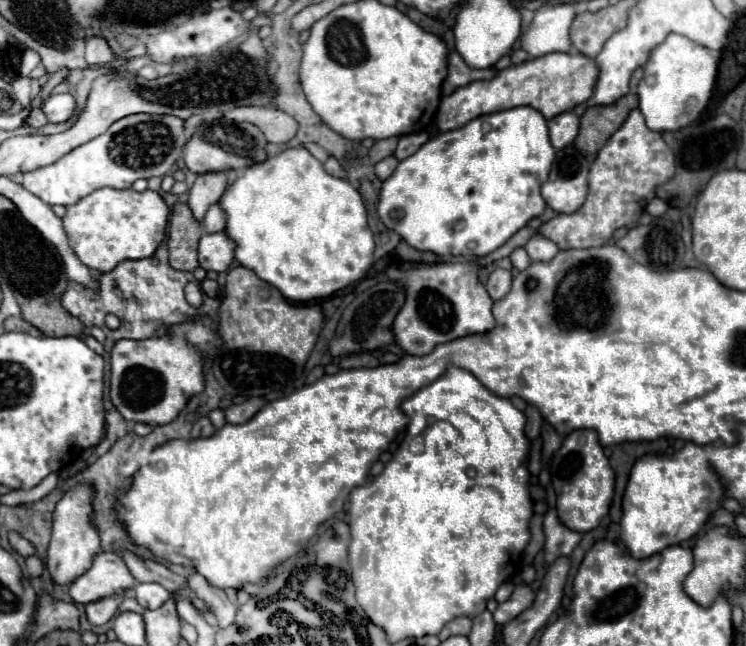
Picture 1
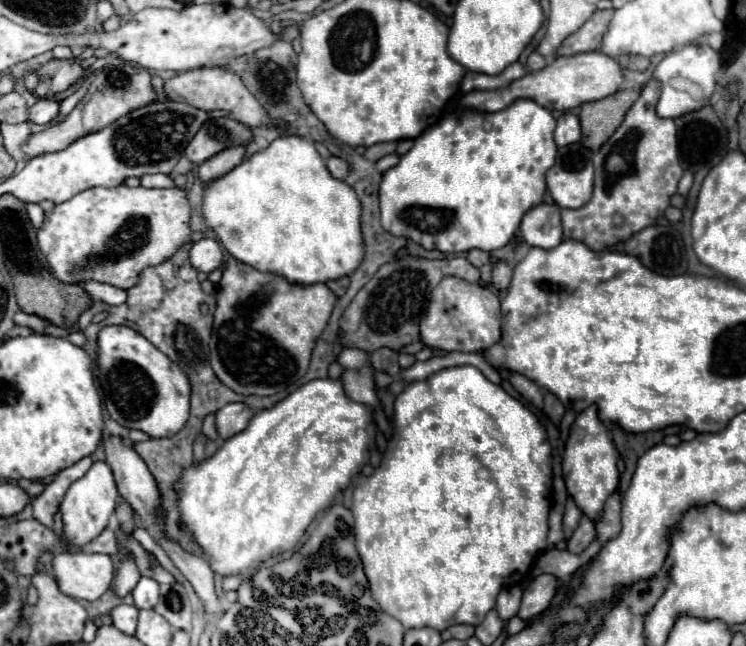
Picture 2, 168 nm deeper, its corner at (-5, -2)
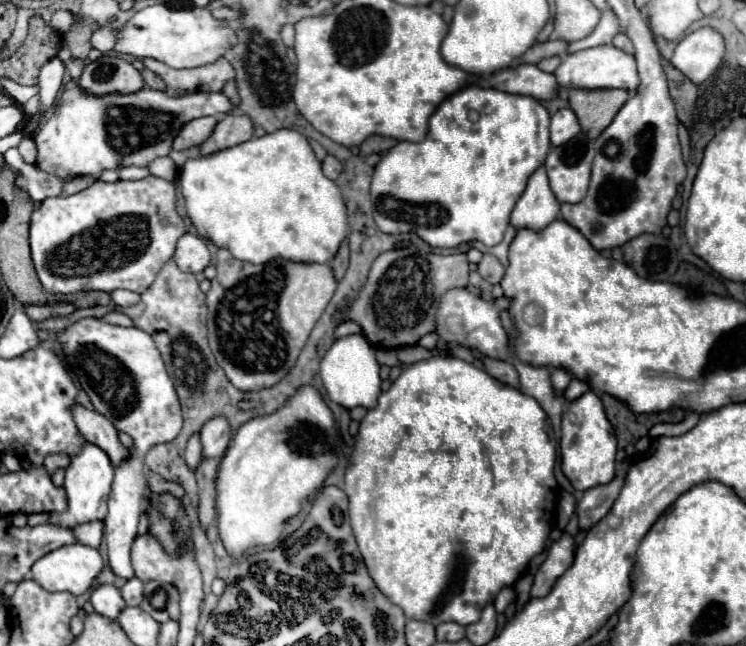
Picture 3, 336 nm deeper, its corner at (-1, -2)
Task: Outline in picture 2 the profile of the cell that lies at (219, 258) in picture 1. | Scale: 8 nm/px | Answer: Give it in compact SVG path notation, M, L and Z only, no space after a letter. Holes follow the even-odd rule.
M213 237L195 241L191 247L191 253L189 253L189 259L197 271L211 273L213 269L221 267L221 263L223 263L223 251L221 251L219 241Z

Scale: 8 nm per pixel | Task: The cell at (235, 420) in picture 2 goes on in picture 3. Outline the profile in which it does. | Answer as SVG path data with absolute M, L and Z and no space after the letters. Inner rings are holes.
M215 417L213 421L207 421L199 435L203 445L203 457L213 457L213 459L223 457L231 441L231 429L229 425L225 425L223 417Z

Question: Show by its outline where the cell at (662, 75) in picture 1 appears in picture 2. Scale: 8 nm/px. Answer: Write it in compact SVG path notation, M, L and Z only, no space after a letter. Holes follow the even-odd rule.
M685 45L677 51L667 53L651 75L653 81L661 83L661 95L655 107L657 115L663 119L677 119L687 113L703 109L715 91L719 67L719 53L707 45Z

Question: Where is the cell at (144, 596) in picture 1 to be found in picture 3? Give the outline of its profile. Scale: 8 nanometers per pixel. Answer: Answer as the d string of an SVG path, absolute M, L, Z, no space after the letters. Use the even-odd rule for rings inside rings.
M137 577L129 579L123 587L121 587L121 595L125 599L127 605L139 605L141 597L143 597L143 581L139 581Z

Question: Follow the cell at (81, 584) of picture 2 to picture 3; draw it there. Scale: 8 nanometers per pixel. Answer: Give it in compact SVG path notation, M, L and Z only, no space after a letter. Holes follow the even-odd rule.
M73 543L73 545L63 545L59 549L47 553L45 557L41 557L31 567L31 577L47 591L69 591L73 595L81 595L93 585L93 581L101 569L103 569L103 559L97 549L81 545L81 543Z

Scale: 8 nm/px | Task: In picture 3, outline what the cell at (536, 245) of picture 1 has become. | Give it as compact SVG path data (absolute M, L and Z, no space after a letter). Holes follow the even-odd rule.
M541 165L527 183L527 189L523 191L521 199L517 201L513 213L511 213L511 225L521 229L543 229L559 215L561 203L557 197L553 197L553 191L549 189L545 167Z

